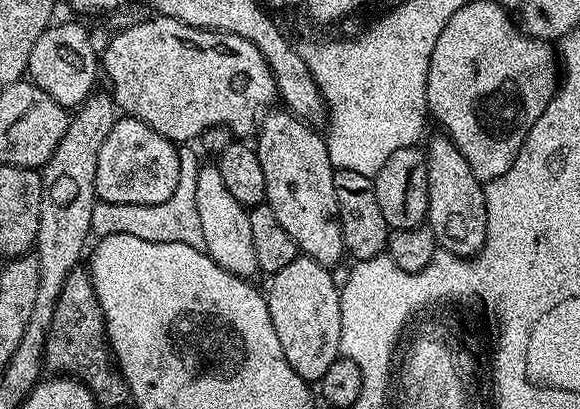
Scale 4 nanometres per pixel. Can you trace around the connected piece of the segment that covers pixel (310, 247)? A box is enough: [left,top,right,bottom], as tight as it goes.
[253,109,344,268]

